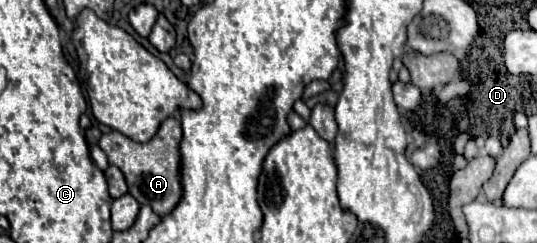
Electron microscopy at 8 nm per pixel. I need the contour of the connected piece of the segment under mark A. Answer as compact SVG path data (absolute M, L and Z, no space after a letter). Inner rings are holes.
M167 118L157 134L145 142L133 142L131 138L123 136L121 132L113 130L101 136L99 146L103 148L103 152L109 158L109 164L117 166L129 186L129 194L139 202L139 204L147 204L155 210L155 214L165 216L169 214L177 202L181 200L181 182L179 182L179 140L181 140L181 122L177 118Z

